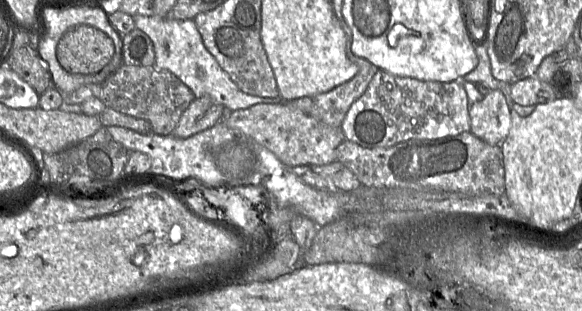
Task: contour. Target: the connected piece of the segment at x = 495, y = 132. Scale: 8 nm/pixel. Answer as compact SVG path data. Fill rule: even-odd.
M497 89L470 105L470 132L492 145L500 145L511 128L511 114L504 94Z

